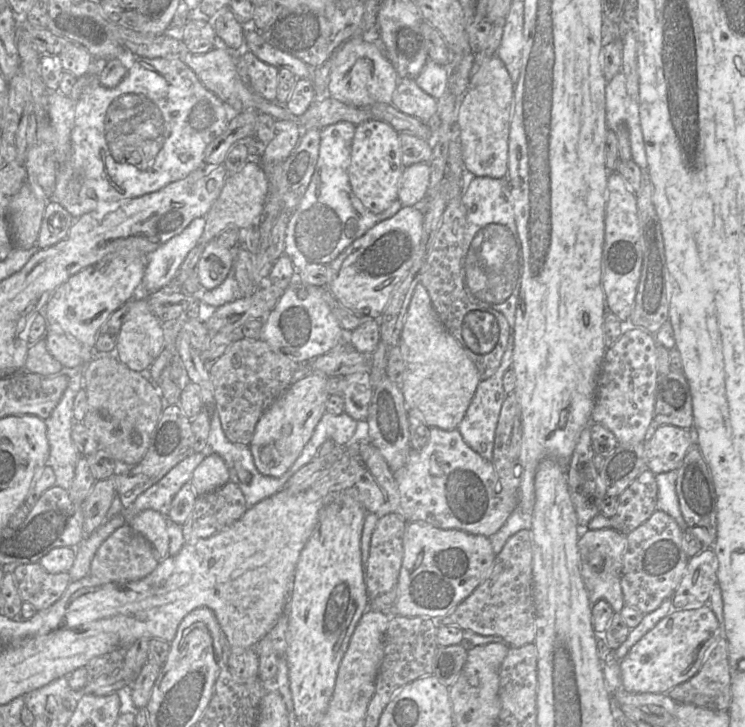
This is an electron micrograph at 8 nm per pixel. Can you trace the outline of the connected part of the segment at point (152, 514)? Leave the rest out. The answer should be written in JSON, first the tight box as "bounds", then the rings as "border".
{"bounds":[126,509,169,559],"border":[[[147,509],[126,524],[152,544],[158,559],[166,558],[169,552],[169,535],[168,519],[165,516],[155,510]]]}

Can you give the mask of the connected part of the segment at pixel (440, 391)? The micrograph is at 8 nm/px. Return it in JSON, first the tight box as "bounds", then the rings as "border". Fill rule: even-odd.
{"bounds":[399,283,480,430],"border":[[[421,283],[417,284],[413,292],[399,347],[406,366],[400,388],[407,406],[407,414],[408,409],[416,408],[422,413],[428,427],[443,430],[457,429],[471,403],[480,378],[475,364],[442,324],[432,305],[428,291]]]}

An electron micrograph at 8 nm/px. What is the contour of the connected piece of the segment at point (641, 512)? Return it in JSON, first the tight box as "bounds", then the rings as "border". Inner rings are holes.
{"bounds":[610,469,657,535],"border":[[[645,469],[618,496],[610,528],[628,535],[643,524],[656,510],[657,492],[656,475]]]}

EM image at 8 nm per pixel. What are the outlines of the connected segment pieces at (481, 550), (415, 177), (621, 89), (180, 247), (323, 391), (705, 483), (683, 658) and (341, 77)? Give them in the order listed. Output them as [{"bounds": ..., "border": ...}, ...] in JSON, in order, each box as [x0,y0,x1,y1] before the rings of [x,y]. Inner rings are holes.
[{"bounds":[386,521,496,619],"border":[[[422,521],[407,522],[403,546],[397,598],[394,606],[386,612],[390,616],[442,619],[488,578],[496,558],[489,537],[459,529],[440,529]],[[420,552],[424,553],[424,558],[416,568]]]},{"bounds":[398,162,430,206],"border":[[[429,162],[404,167],[398,192],[403,206],[419,206],[425,199],[430,182]]]},{"bounds":[605,72,648,171],"border":[[[621,72],[606,84],[605,111],[608,130],[616,132],[619,126],[626,126],[629,132],[631,160],[646,171],[648,165],[639,119],[638,100],[628,95],[625,77]]]},{"bounds":[138,217,205,295],"border":[[[205,217],[195,218],[180,234],[145,255],[145,271],[138,295],[156,292],[175,278],[187,254],[203,234],[205,225]]]},{"bounds":[249,372,327,477],"border":[[[311,372],[292,381],[290,386],[263,412],[249,444],[258,471],[269,477],[280,477],[293,465],[315,427],[326,412],[327,377]]]},{"bounds":[675,444,717,547],"border":[[[696,444],[686,453],[677,469],[675,490],[683,518],[690,531],[705,547],[712,547],[717,534],[717,496],[708,465]]]},{"bounds":[620,605,721,694],"border":[[[709,605],[692,610],[672,610],[620,661],[622,688],[631,693],[667,694],[699,671],[709,650],[721,636],[718,619]]]},{"bounds":[327,37,400,108],"border":[[[352,37],[344,42],[331,55],[331,70],[327,94],[345,104],[359,108],[369,108],[375,103],[391,103],[394,91],[400,79],[392,63],[386,57],[385,51],[381,51],[375,44],[365,41],[362,37]]]}]

